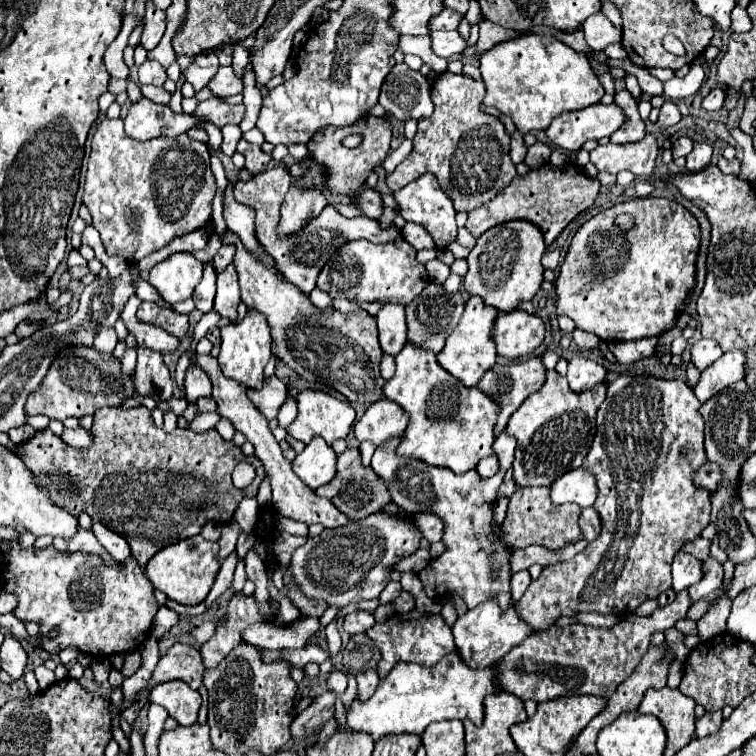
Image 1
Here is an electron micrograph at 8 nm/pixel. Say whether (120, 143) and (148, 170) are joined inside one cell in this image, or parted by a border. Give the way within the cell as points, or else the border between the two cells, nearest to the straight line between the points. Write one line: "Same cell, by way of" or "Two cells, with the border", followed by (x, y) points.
Same cell, by way of (133, 163)

